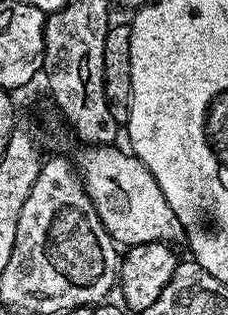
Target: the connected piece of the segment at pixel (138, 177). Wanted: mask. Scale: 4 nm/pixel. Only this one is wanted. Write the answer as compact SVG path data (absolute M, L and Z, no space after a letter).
M87 145L77 158L77 174L83 181L83 188L93 209L97 209L97 217L101 217L101 225L105 225L111 238L124 248L146 243L178 244L178 239L184 238L183 226L177 213L169 209L169 201L165 201L153 173L149 173L149 169L145 169L143 162L135 155L126 150L118 151L117 148L115 145Z

